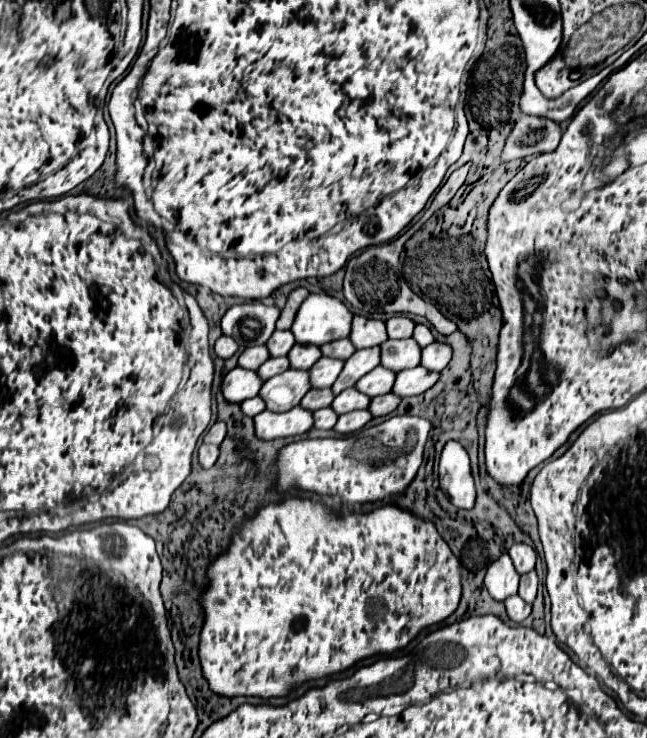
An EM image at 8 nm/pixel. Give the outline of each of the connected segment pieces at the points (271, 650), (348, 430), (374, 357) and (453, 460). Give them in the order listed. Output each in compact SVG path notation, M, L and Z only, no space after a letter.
M287 500L283 504L271 504L267 508L261 508L259 514L245 522L245 526L233 534L233 542L229 550L219 556L209 570L209 588L203 596L203 608L205 608L205 626L201 632L201 646L199 646L199 658L203 664L203 674L215 694L221 696L285 696L291 688L297 684L329 676L335 672L341 672L349 666L353 666L357 660L379 654L379 652L395 652L399 648L405 648L421 628L437 624L451 616L459 604L461 598L461 584L459 584L459 560L453 556L445 540L439 536L435 526L431 522L423 522L415 518L409 512L403 512L395 506L383 506L377 510L371 510L369 514L357 514L357 516L335 516L329 508L323 504L311 502L311 500Z
M353 410L347 414L341 414L339 420L335 422L335 432L337 434L353 434L357 430L361 430L373 416L367 410Z
M379 346L355 350L355 354L349 360L345 360L343 372L339 374L339 380L335 380L331 390L335 394L339 394L345 388L351 388L363 374L371 372L375 366L379 366Z
M449 440L439 458L439 486L457 508L473 508L475 484L469 456L459 442Z

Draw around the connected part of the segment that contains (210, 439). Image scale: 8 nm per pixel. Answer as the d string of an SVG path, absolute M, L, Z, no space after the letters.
M215 422L203 436L205 444L221 444L225 438L225 422Z

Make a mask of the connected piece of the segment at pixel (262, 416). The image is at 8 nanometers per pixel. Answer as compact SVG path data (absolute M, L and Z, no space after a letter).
M295 406L279 414L263 410L253 418L253 426L255 436L259 436L261 440L299 436L311 428L311 412L301 406Z

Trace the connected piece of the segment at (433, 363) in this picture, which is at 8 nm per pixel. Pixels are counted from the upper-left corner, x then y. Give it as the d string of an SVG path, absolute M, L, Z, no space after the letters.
M433 342L425 346L421 352L423 352L421 366L431 372L441 372L447 366L447 362L451 360L451 348L441 342Z

